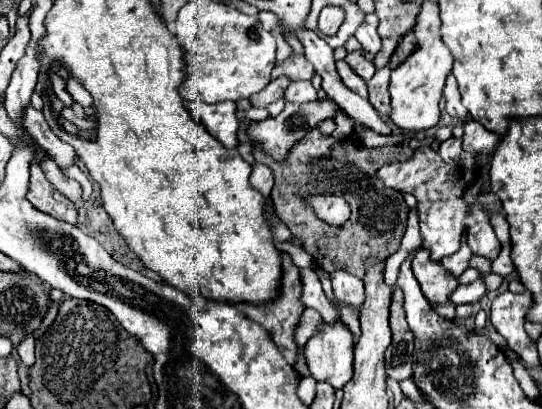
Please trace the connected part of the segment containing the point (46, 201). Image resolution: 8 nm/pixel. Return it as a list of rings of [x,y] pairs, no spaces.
[[[30,165],[28,201],[38,211],[44,211],[60,221],[66,221],[72,225],[76,225],[76,221],[78,221],[76,205],[68,197],[64,197],[62,193],[54,189],[54,185],[44,177],[40,165]]]

